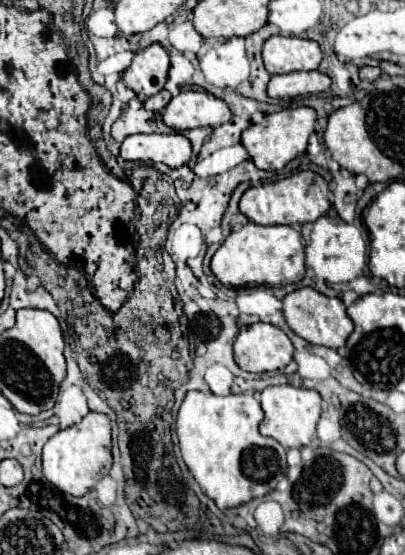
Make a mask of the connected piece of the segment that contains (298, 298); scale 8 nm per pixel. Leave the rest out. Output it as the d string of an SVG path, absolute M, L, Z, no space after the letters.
M309 286L293 290L283 298L283 314L285 314L289 328L297 336L307 340L309 344L321 344L327 348L341 348L347 342L349 334L353 332L353 322L345 312L343 300L341 298L329 298L329 296L317 292Z

